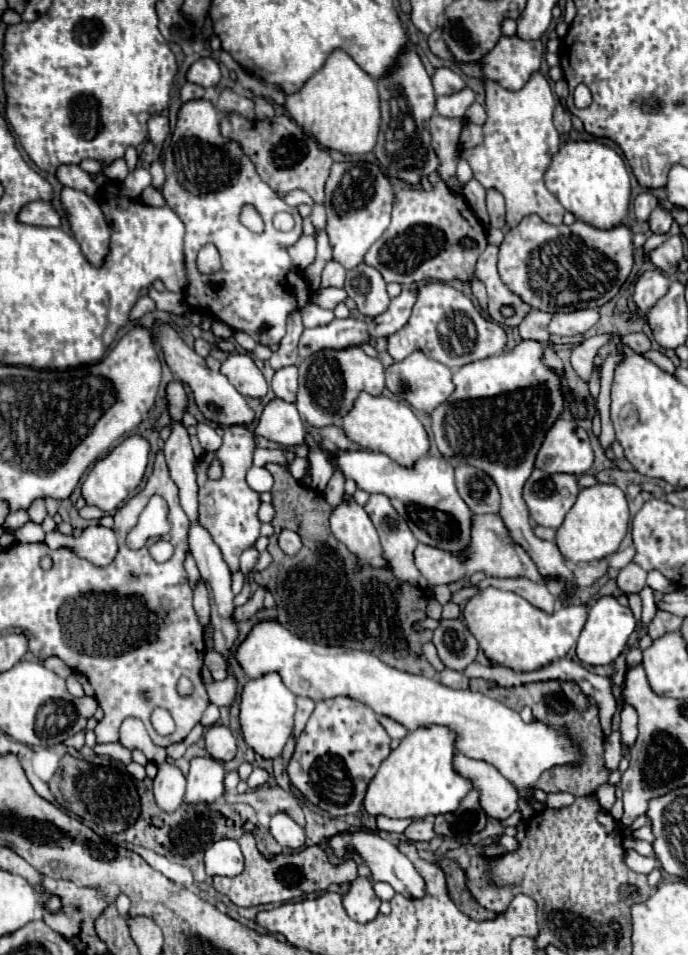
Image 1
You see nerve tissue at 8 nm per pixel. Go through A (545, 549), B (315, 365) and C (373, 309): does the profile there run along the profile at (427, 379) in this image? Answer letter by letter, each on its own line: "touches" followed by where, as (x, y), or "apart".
A: touches (448, 396)
B: touches (384, 376)
C: apart

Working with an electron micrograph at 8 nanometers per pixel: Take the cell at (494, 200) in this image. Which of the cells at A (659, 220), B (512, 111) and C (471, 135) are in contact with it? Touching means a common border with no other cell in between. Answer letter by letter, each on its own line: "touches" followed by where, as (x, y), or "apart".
A: apart
B: touches (504, 201)
C: apart

